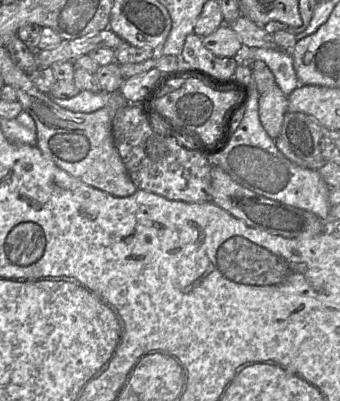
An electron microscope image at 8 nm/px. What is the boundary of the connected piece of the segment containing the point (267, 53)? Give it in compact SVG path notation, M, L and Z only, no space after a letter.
M245 47L239 56L239 59L240 63L250 64L251 69L253 61L264 61L273 73L276 84L287 98L297 87L300 86L294 69L291 51Z

